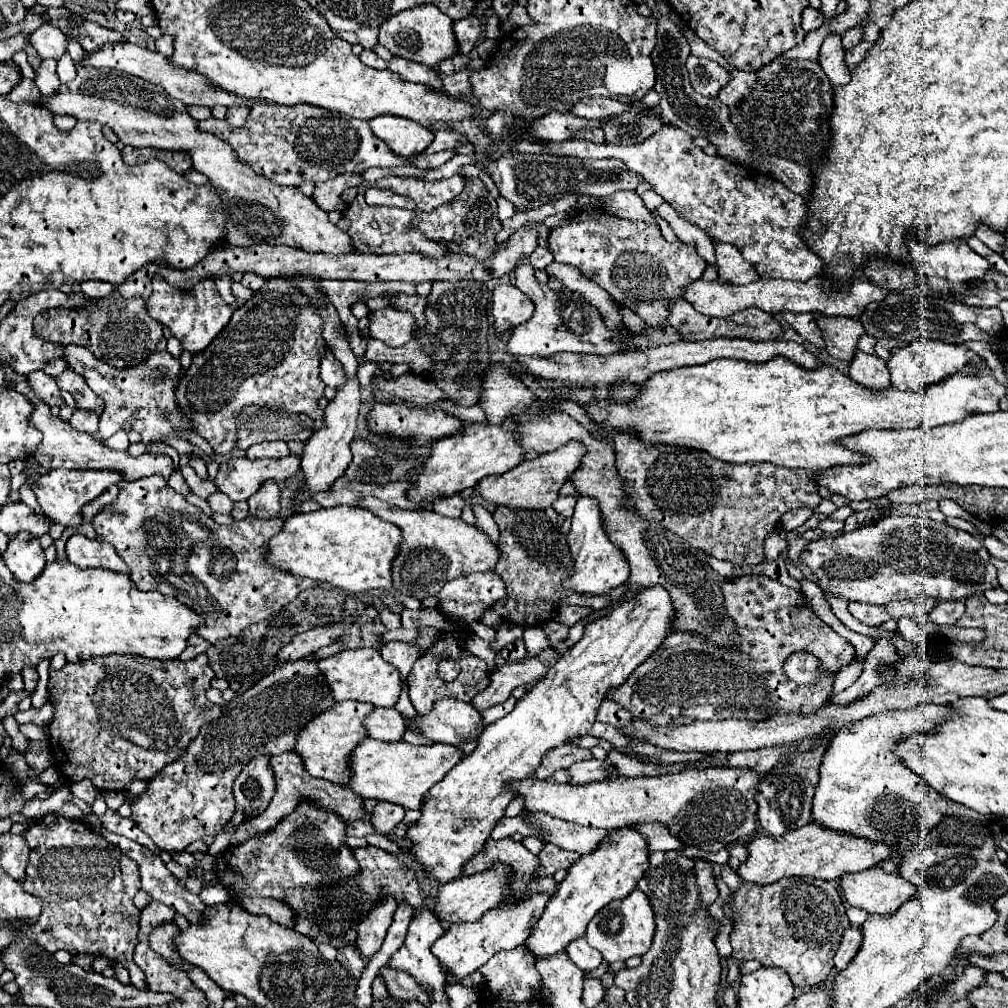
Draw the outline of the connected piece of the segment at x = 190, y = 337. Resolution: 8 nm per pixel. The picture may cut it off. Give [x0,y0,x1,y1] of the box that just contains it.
[146,275,232,353]

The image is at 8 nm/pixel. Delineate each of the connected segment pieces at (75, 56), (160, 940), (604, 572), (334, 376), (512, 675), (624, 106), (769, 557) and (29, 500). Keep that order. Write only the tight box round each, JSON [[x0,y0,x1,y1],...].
[[68,41,88,65],[150,923,184,961],[566,495,630,595],[320,355,346,387],[470,657,550,711],[572,97,632,119],[764,528,787,562],[20,483,44,515]]

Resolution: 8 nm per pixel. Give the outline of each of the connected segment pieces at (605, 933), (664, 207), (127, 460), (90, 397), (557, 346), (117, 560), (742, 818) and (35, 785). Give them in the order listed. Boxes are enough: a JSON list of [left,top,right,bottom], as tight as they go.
[[586,889,656,963],[656,202,716,265],[6,369,176,481],[56,369,104,415],[508,257,618,355],[66,535,130,573],[518,767,766,851],[20,781,46,799]]

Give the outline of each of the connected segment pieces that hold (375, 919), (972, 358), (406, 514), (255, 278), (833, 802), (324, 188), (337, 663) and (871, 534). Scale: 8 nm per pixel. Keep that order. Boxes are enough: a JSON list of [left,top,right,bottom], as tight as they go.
[[356,895,398,957],[888,339,978,393],[360,497,500,601],[241,273,265,291],[812,703,954,863],[314,173,362,211],[318,647,404,707],[800,517,998,605]]

